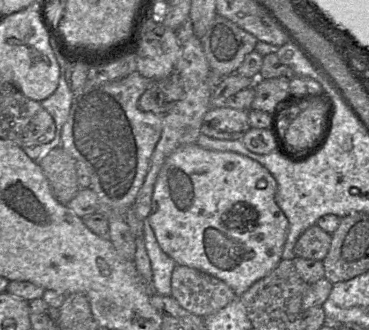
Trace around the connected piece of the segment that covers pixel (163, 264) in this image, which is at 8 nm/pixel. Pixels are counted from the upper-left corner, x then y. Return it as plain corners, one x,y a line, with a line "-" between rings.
143,220
144,239
152,269
151,291
162,296
171,296
171,276
176,262
159,246
148,220

